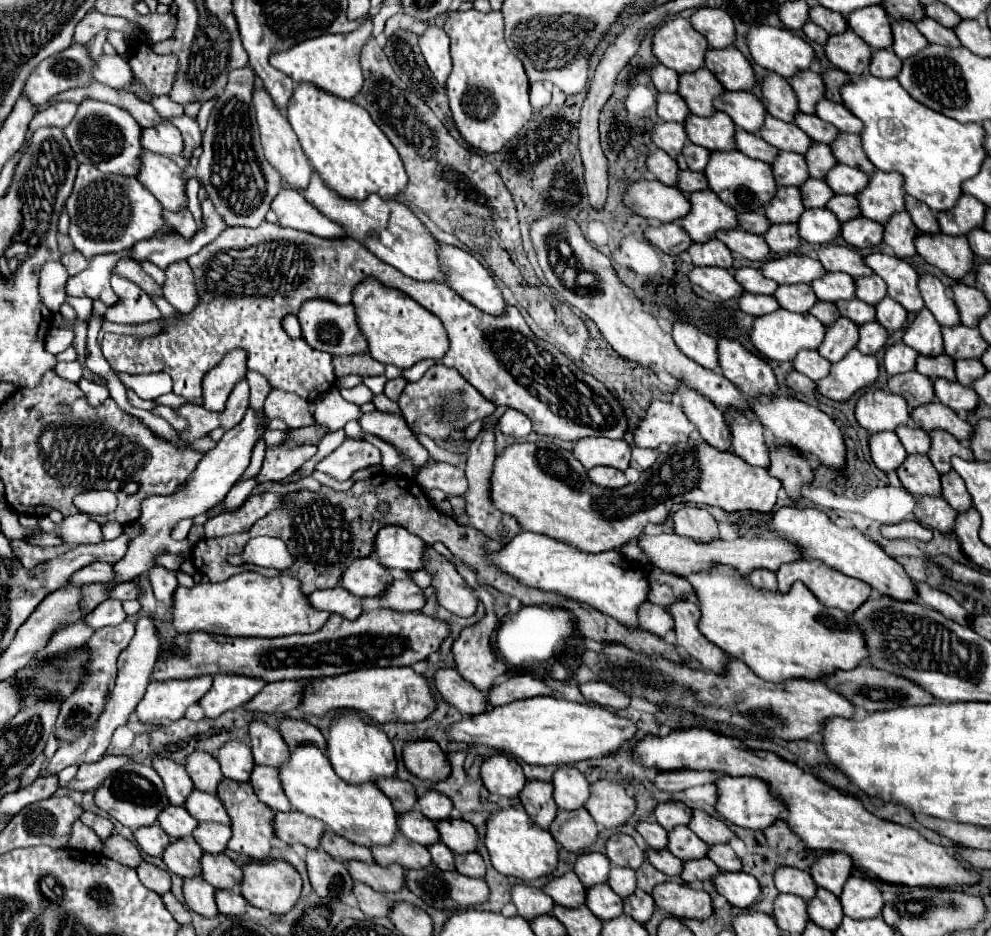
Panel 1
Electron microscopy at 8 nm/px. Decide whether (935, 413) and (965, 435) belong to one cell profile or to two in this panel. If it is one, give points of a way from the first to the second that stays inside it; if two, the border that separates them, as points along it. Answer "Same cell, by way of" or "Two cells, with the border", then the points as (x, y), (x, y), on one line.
Same cell, by way of (950, 426)

